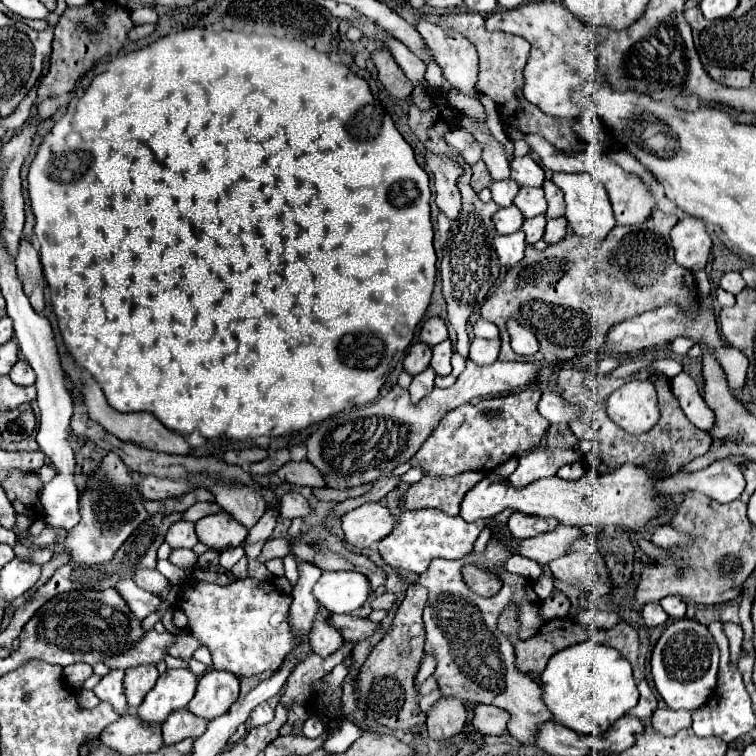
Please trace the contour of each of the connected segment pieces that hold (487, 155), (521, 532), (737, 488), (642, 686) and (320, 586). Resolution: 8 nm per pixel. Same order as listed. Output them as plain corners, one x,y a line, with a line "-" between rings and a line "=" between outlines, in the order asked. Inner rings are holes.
471,130
471,134
483,144
483,162
487,164
493,180
509,178
509,160
505,156
505,148
493,136
487,136
479,130
=
513,512
507,522
507,528
511,530
511,534
515,538
525,540
525,538
539,536
543,532
551,532
551,530
555,530
557,524
559,522
555,518
541,518
541,516
529,516
523,512
=
717,460
703,470
691,474
675,474
679,484
671,484
671,478
663,480
663,488
669,494
681,494
687,490
707,494
717,502
733,502
741,496
745,488
745,478
739,470
739,464
731,460
=
641,680
641,682
637,684
637,688
639,688
639,702
637,702
637,706
631,708
627,714
629,714
629,716
637,716
639,720
649,720
651,714
655,712
655,708
657,708
657,698
655,698
653,690
649,688
649,684
647,684
645,680
=
323,572
313,594
333,614
351,614
369,598
371,584
359,572

